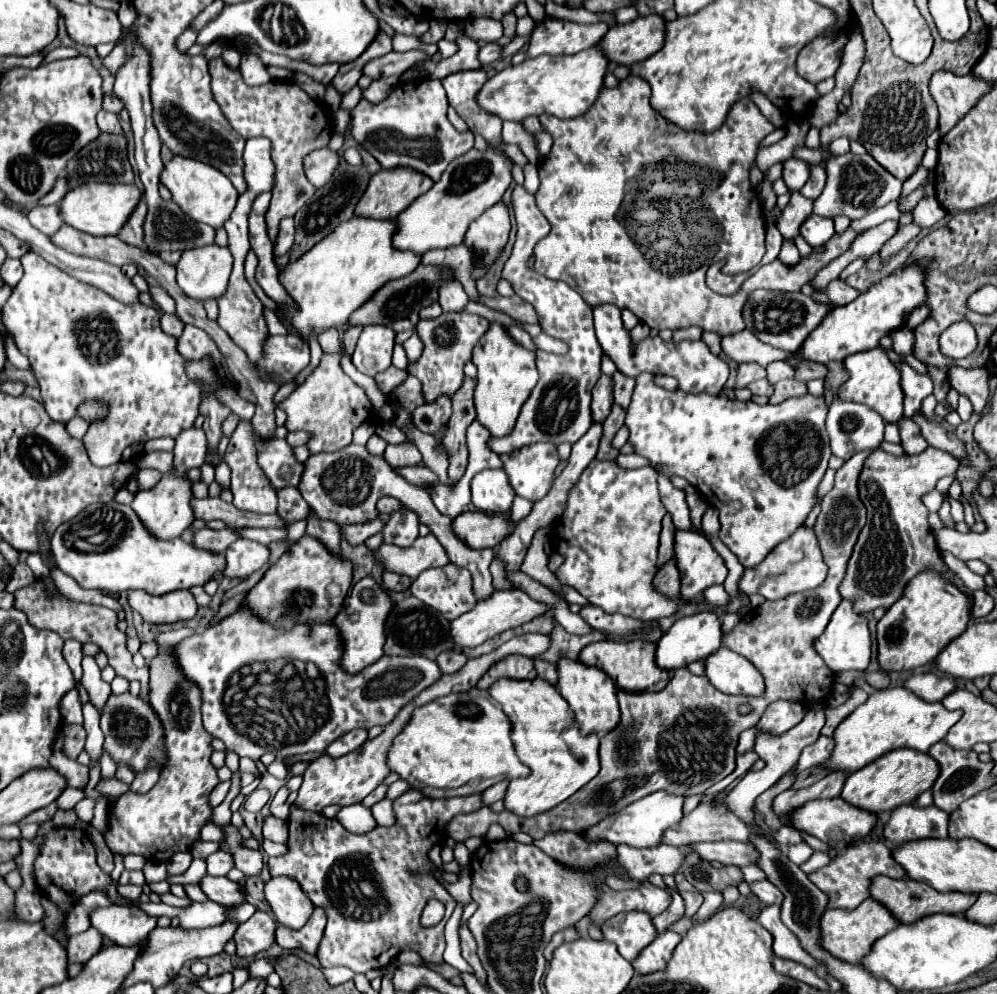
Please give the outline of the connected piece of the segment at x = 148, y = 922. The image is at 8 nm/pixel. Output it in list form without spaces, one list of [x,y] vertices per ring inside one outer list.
[[[128,906],[96,908],[90,914],[92,926],[118,946],[140,944],[148,932],[156,928],[156,920],[158,918],[148,916],[144,910]]]

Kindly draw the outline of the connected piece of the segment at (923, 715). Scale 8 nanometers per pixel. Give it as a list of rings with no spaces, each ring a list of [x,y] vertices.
[[[906,688],[878,690],[836,726],[832,736],[834,750],[822,768],[826,772],[856,772],[896,748],[928,752],[932,744],[946,736],[946,732],[960,720],[960,716],[960,710],[950,712],[940,702],[924,702]]]

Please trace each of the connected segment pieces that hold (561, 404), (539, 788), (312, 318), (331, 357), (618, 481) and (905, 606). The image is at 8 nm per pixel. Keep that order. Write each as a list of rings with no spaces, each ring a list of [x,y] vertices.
[[[516,184],[512,190],[512,208],[514,208],[514,218],[516,218],[516,242],[512,248],[512,254],[508,262],[504,264],[502,276],[510,280],[514,286],[514,292],[530,302],[538,316],[540,316],[540,326],[544,332],[554,332],[558,338],[566,340],[570,350],[566,356],[550,354],[544,350],[536,352],[536,366],[540,372],[540,380],[536,388],[532,390],[530,398],[522,406],[522,412],[518,416],[518,422],[512,430],[510,436],[504,438],[490,438],[490,448],[496,454],[506,454],[516,448],[522,448],[526,444],[534,442],[570,442],[582,438],[588,428],[592,426],[592,412],[590,412],[590,390],[594,388],[596,380],[600,378],[600,344],[594,334],[592,326],[592,308],[582,300],[582,296],[572,290],[568,284],[550,280],[546,276],[540,276],[532,270],[528,270],[526,260],[532,256],[532,250],[536,242],[550,232],[550,222],[538,212],[538,206],[534,202],[534,196],[522,186]]]
[[[542,678],[498,680],[488,692],[502,704],[506,716],[514,724],[512,740],[516,754],[531,770],[528,778],[518,778],[508,784],[504,798],[506,810],[516,816],[538,816],[570,798],[598,774],[598,736],[592,734],[584,738],[580,734],[570,706],[552,684],[546,684]]]
[[[354,216],[348,222],[342,222],[330,236],[320,240],[310,252],[302,254],[298,260],[290,262],[280,270],[282,286],[286,288],[292,304],[278,304],[284,320],[300,334],[300,338],[308,340],[310,336],[320,336],[328,328],[338,328],[346,324],[348,316],[360,308],[378,288],[386,282],[408,276],[420,262],[420,256],[412,252],[398,252],[392,246],[392,234],[396,230],[394,220],[372,220],[372,218],[358,218]]]
[[[323,353],[318,368],[306,378],[306,382],[300,384],[286,400],[278,404],[288,416],[286,418],[288,432],[304,430],[312,434],[312,438],[306,442],[312,456],[320,452],[336,452],[338,448],[348,446],[352,442],[352,432],[364,422],[372,420],[372,406],[364,388],[358,388],[342,372],[339,359],[339,353]]]
[[[592,460],[568,492],[564,514],[550,534],[552,548],[564,556],[562,566],[554,572],[560,582],[576,588],[590,604],[610,614],[620,612],[642,622],[674,616],[680,606],[690,604],[654,588],[658,540],[666,514],[656,478],[654,468],[628,470],[614,460]]]
[[[922,572],[908,582],[904,596],[898,604],[890,606],[878,622],[878,664],[884,672],[914,670],[936,660],[938,652],[958,638],[970,620],[970,602],[954,586],[944,580],[938,572]]]

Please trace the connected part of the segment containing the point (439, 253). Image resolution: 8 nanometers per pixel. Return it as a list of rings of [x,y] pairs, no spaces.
[[[464,244],[446,248],[446,250],[430,250],[430,252],[422,254],[422,264],[424,266],[426,264],[440,264],[440,266],[448,268],[456,276],[456,280],[460,280],[460,284],[464,286],[464,290],[470,296],[470,300],[480,296],[480,292],[476,290],[474,278],[470,278],[472,254]]]

